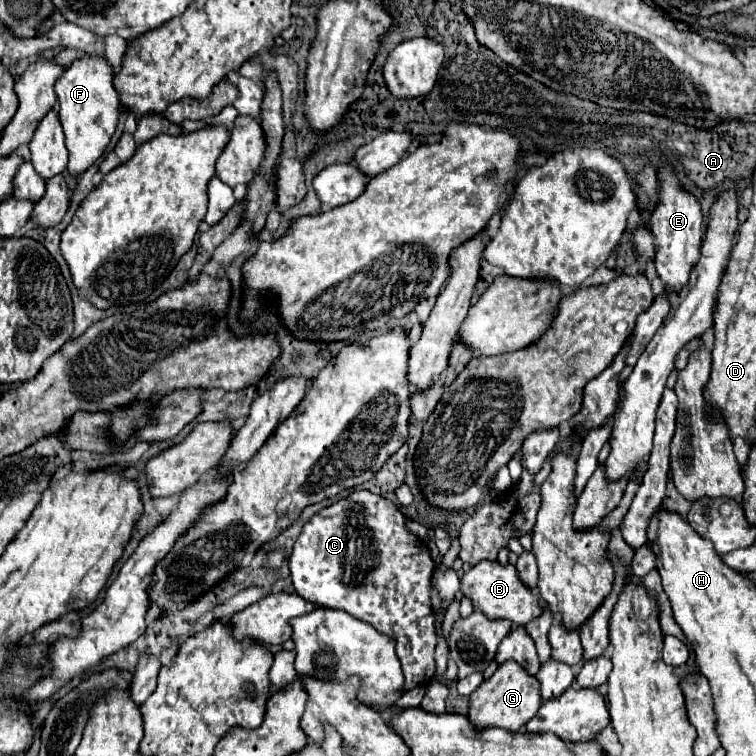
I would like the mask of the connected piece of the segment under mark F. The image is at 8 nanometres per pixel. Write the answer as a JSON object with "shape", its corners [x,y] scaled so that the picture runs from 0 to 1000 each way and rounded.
{"shape":[[[115,71],[94,82],[73,111],[78,132],[78,159],[86,175],[86,193],[91,198],[91,230],[112,228],[142,196],[157,156],[157,127],[149,116],[149,90],[131,71]]]}

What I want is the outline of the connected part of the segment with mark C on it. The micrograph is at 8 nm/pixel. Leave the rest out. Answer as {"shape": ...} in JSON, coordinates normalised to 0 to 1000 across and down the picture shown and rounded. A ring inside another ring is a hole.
{"shape":[[[470,648],[417,680],[393,712],[382,754],[390,783],[427,804],[448,804],[525,849],[536,907],[565,907],[575,897],[575,815],[567,794],[573,759],[567,722],[538,698],[530,675],[509,656]]]}

